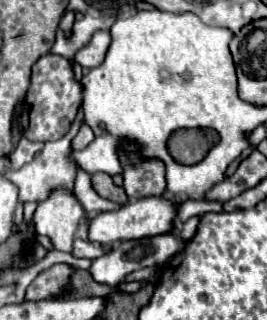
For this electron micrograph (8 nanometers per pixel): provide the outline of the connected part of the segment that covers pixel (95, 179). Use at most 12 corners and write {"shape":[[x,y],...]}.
{"shape":[[106,173],[92,175],[94,191],[118,205],[126,205],[128,197],[122,187],[112,183]]}

